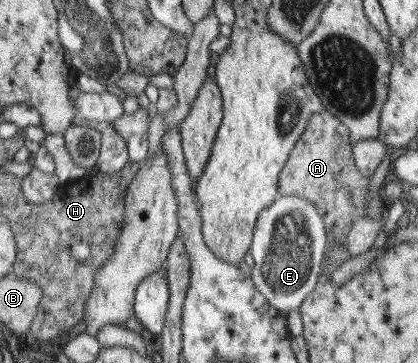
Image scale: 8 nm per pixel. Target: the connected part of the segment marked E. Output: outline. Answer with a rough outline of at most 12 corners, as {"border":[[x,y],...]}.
{"border":[[280,193],[259,214],[251,280],[298,309],[326,248],[317,206]]}

